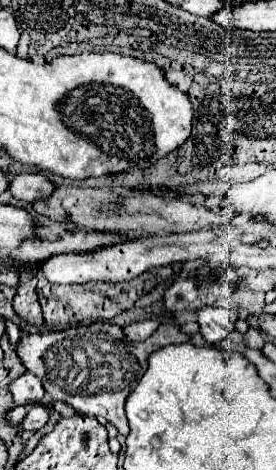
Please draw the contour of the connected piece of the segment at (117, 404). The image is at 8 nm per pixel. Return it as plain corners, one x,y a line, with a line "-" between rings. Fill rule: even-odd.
92,323
92,325
80,325
66,331
52,331
52,333
22,333
18,355
28,371
32,371
38,379
42,379
46,391
50,393
52,401
64,401
70,403
78,413
98,417
102,415
118,429
118,441
124,447
126,437
130,433
124,403
126,397
132,393
132,389
138,385
142,375
148,369
148,357
166,347
166,345
178,345
184,343
188,335
184,335
180,329
160,325
156,333
142,343
130,345
130,339
122,331
120,325
112,323
-
50,351
50,385
48,383
48,365
46,365
46,353

